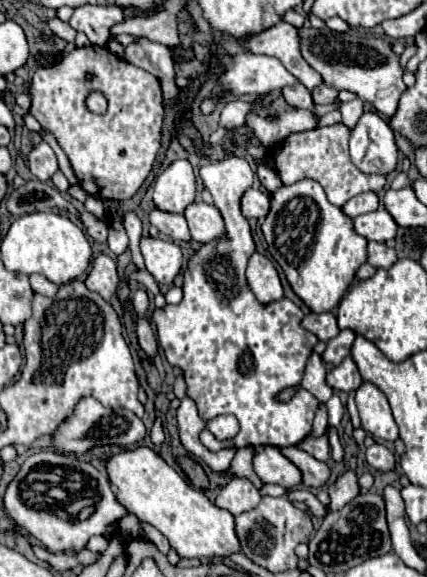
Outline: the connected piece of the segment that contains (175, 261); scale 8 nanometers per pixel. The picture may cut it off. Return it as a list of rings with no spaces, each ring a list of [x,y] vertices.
[[[153,236],[141,238],[141,254],[145,258],[147,270],[161,284],[171,284],[181,270],[183,254],[181,248],[171,240],[161,240]]]

